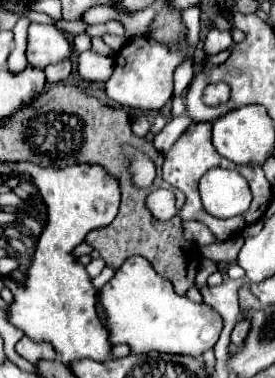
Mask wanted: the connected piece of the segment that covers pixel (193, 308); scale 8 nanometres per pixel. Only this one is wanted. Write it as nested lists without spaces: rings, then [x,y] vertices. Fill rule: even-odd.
[[[131,257],[117,269],[115,277],[99,289],[99,303],[105,309],[103,327],[109,329],[111,343],[129,345],[131,353],[159,351],[199,359],[207,349],[213,349],[223,329],[217,311],[177,295],[171,281],[159,277],[143,257]]]

